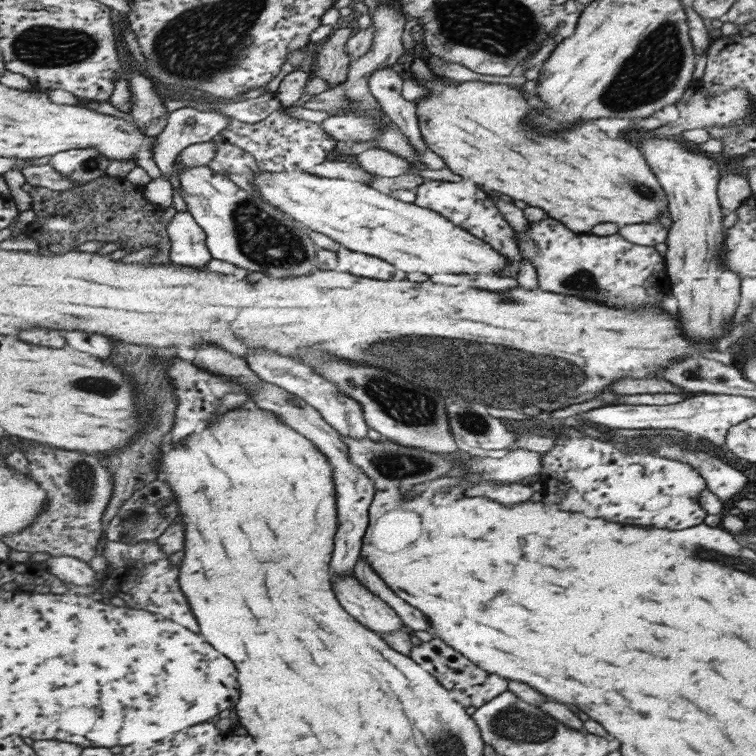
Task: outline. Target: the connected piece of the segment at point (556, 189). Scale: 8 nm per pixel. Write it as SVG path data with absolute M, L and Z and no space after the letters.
M403 55L397 64L392 66L398 73L401 73L403 78L409 78L417 82L422 86L425 86L429 90L429 96L425 99L416 101L418 104L418 119L420 123L420 128L423 134L423 139L427 141L427 145L435 153L439 153L442 158L446 161L448 168L451 169L455 174L459 176L465 176L465 178L473 178L479 186L487 188L487 190L497 190L501 194L507 194L511 198L517 198L517 200L523 200L531 206L539 206L543 208L551 218L555 220L563 220L563 224L567 224L567 228L575 228L575 232L581 233L590 233L589 230L597 224L603 224L603 222L614 222L618 226L625 226L628 224L639 224L643 223L653 223L657 222L657 218L663 214L663 208L667 207L667 194L663 191L662 185L658 183L658 179L654 174L651 174L652 170L647 168L647 164L641 160L641 151L637 150L635 146L631 146L631 141L625 136L619 136L619 138L611 138L607 136L603 130L599 130L596 123L583 122L579 124L579 128L571 128L567 132L561 132L559 136L543 136L543 134L537 134L537 132L529 132L523 124L525 116L533 110L533 106L529 106L527 98L519 92L522 90L519 87L517 90L511 88L507 84L492 84L485 82L461 82L460 84L445 84L444 80L449 80L448 78L443 78L441 76L433 76L432 80L424 81L422 79L417 79L415 74L410 70L412 63L412 56Z

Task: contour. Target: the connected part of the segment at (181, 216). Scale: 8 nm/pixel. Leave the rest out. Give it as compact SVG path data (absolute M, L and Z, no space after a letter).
M176 212L168 223L168 236L171 239L170 260L175 266L206 268L211 262L207 234L191 212Z

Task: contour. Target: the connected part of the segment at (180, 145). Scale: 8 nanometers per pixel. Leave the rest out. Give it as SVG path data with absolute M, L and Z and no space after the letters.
M179 108L171 112L168 117L168 123L162 133L155 140L155 148L153 148L153 160L158 166L161 174L169 175L175 190L181 194L180 178L173 176L174 164L178 160L178 156L185 148L204 142L212 141L217 134L222 134L230 126L230 120L227 116L218 112L201 112L197 108Z

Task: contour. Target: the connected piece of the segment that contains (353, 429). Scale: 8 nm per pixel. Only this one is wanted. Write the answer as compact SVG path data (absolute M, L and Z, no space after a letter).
M265 348L253 350L253 353L249 353L246 359L251 370L254 370L263 380L285 388L320 410L321 416L343 436L357 440L367 439L370 426L367 424L363 406L355 398L349 398L347 394L343 394L343 390L339 390L339 386L329 382L325 376L316 374L309 365L291 356L283 356L274 350L265 350Z

